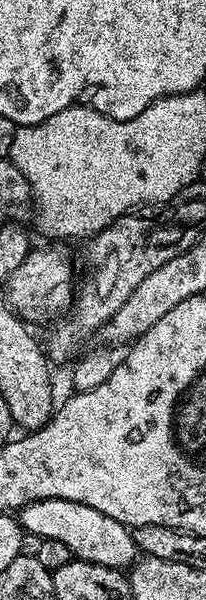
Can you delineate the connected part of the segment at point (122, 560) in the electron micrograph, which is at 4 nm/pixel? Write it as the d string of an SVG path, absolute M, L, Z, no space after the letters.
M61 498L41 499L20 508L17 518L30 536L64 542L74 558L120 569L130 568L137 558L135 540L124 523L113 521L113 517L80 502Z

